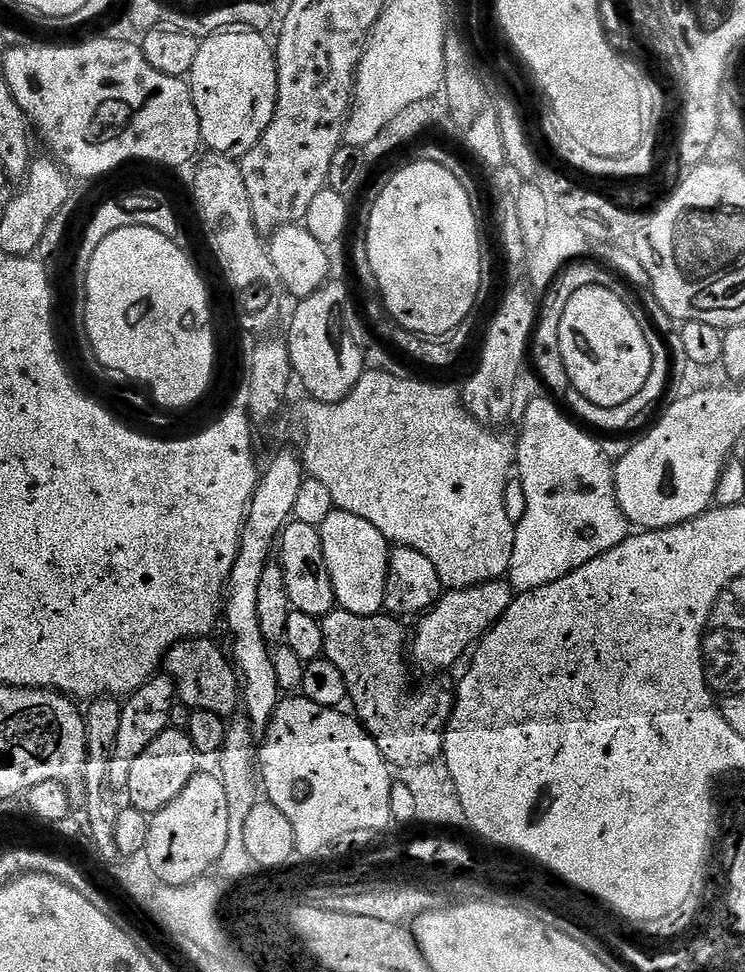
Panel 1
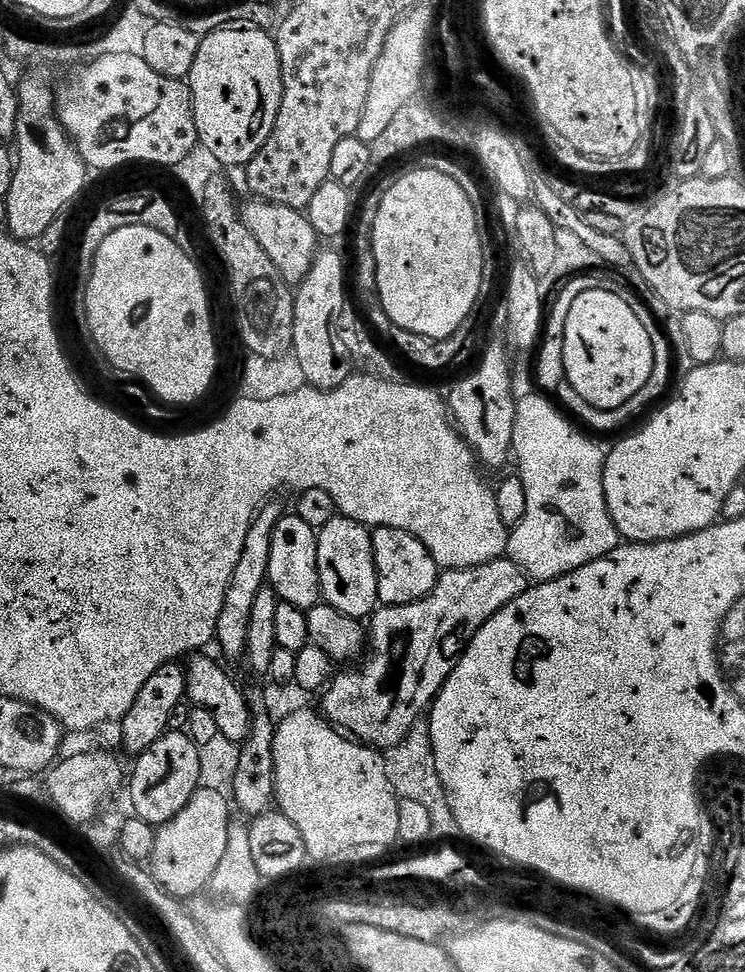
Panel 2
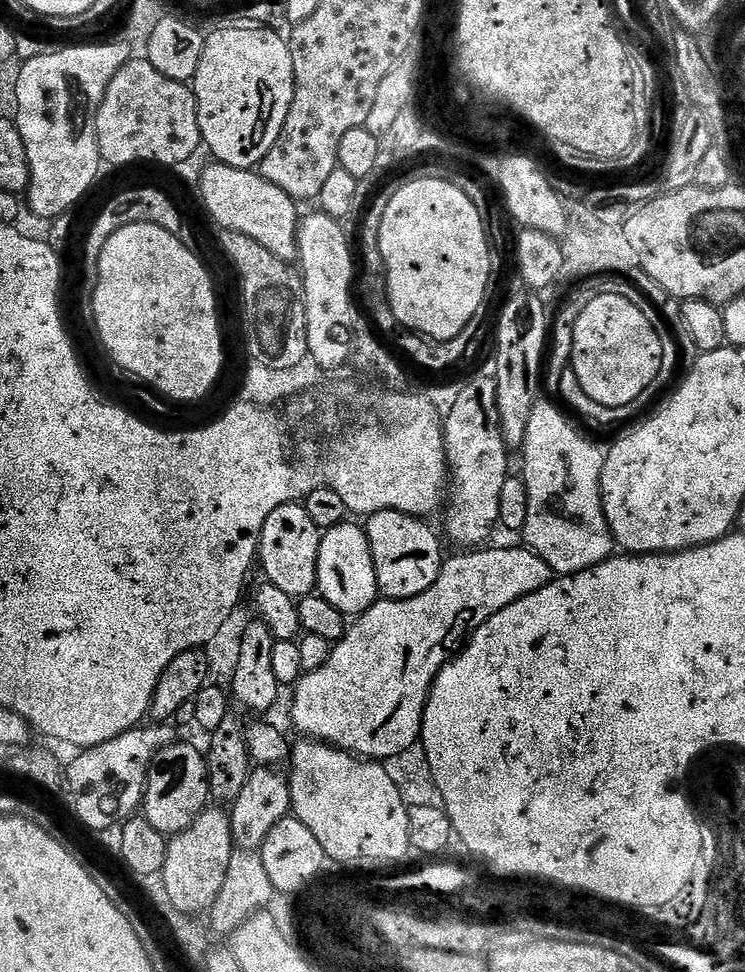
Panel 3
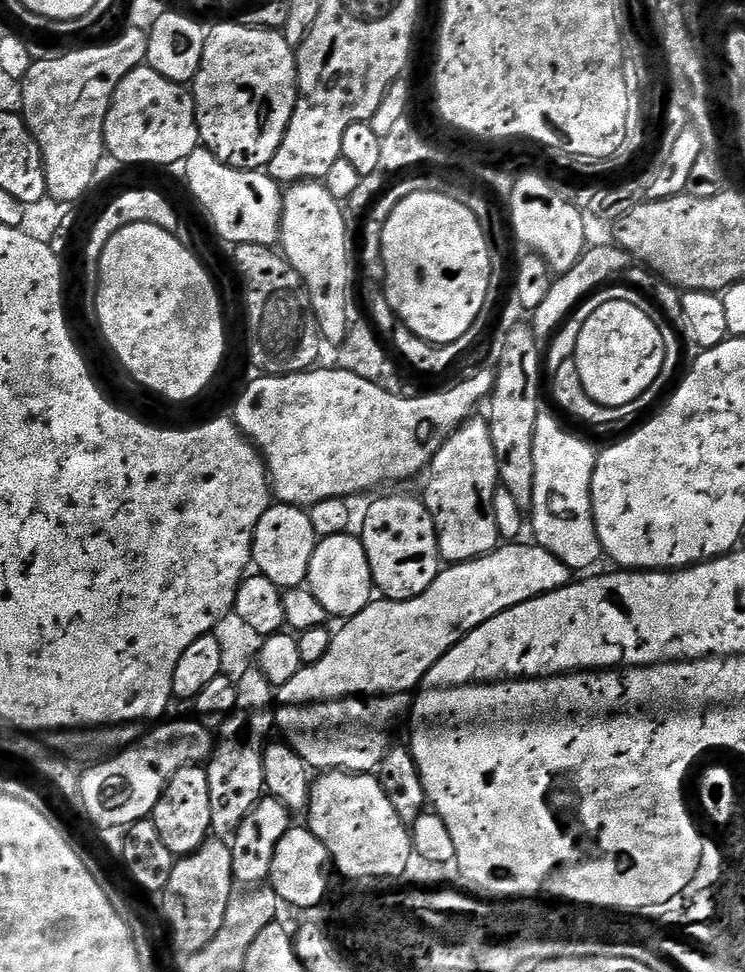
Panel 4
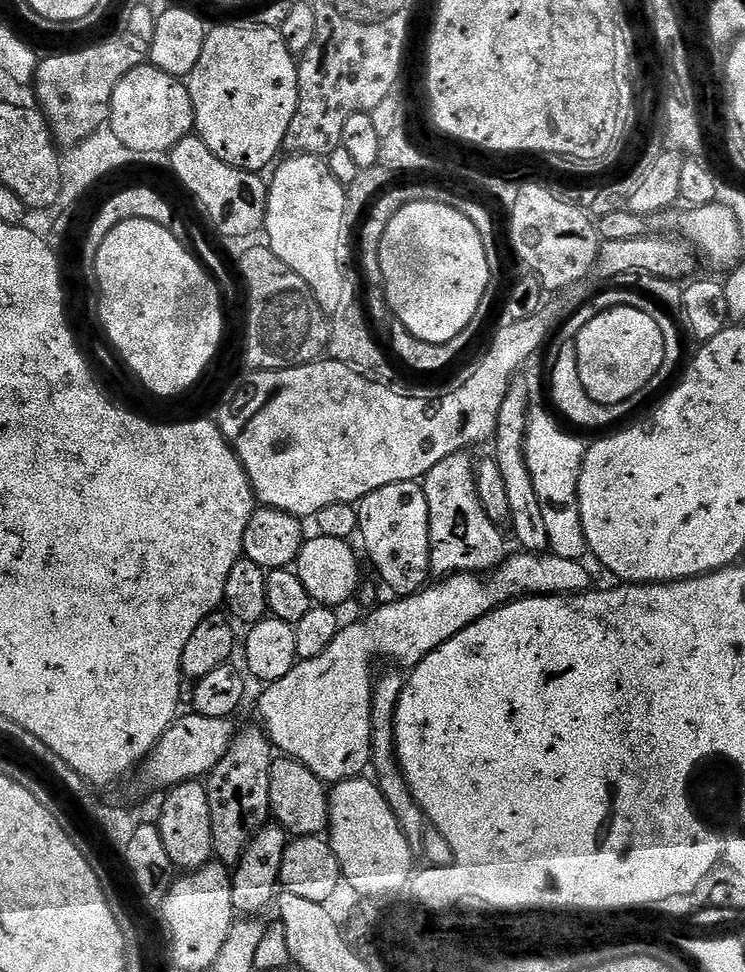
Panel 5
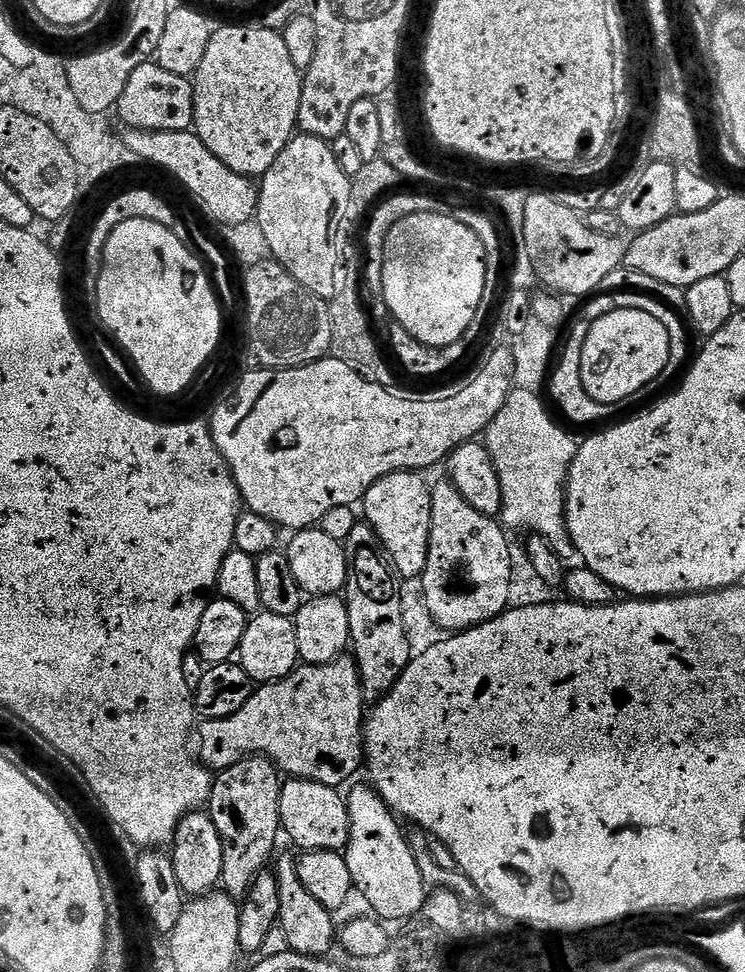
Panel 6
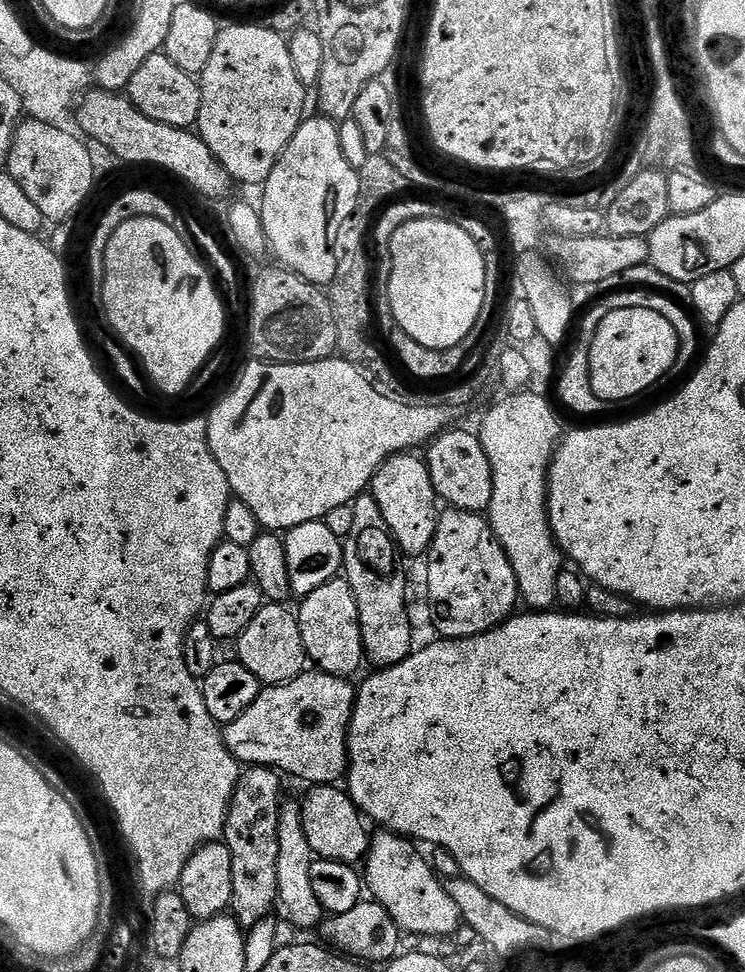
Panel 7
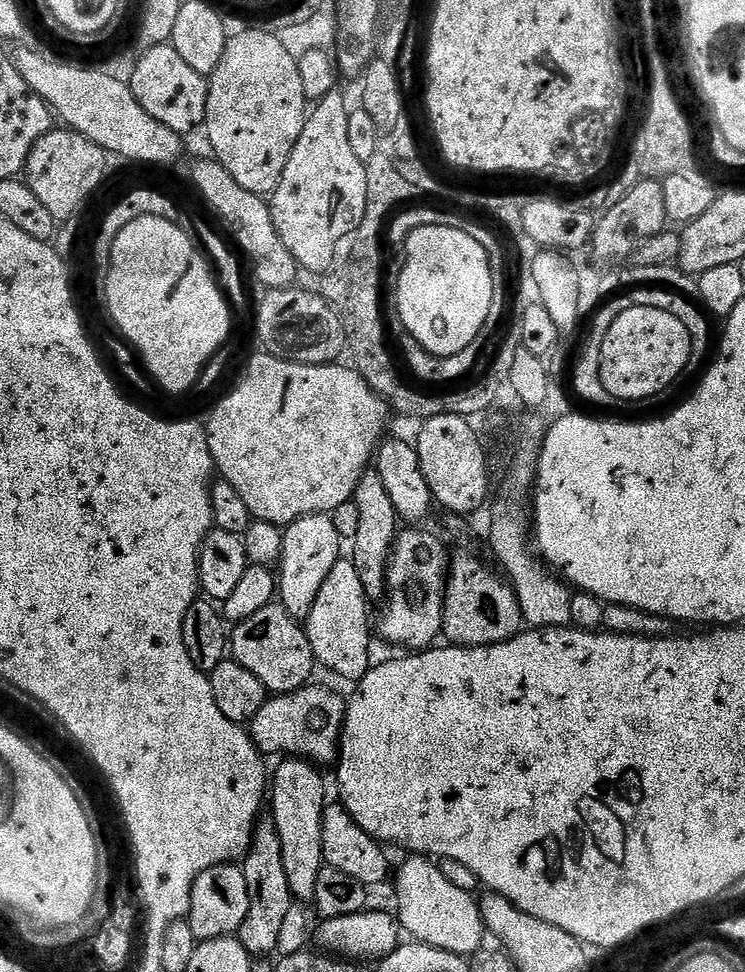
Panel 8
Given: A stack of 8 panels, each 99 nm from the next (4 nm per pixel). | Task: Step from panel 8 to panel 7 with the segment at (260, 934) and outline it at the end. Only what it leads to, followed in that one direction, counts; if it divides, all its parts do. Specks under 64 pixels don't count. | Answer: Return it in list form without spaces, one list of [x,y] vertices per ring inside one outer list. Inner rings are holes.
[[[248,766],[241,771],[240,786],[232,795],[232,807],[228,814],[228,822],[224,827],[223,843],[227,844],[234,870],[234,890],[232,891],[231,915],[247,930],[258,922],[269,919],[273,915],[272,907],[277,907],[278,894],[278,822],[280,821],[280,786],[272,782],[273,769],[259,766]]]

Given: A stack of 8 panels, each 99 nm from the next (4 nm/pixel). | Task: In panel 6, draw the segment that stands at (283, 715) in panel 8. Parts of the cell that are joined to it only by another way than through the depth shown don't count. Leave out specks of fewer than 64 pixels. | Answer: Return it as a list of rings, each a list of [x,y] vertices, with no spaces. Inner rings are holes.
[[[338,658],[329,664],[304,664],[297,667],[295,672],[291,672],[285,680],[277,680],[274,684],[261,684],[253,691],[250,702],[246,702],[246,706],[242,706],[242,710],[238,710],[238,714],[230,714],[230,718],[218,718],[217,720],[199,721],[198,727],[195,729],[194,736],[198,741],[200,739],[200,748],[198,744],[198,759],[205,768],[213,773],[226,770],[230,766],[234,766],[234,762],[244,760],[248,756],[266,756],[277,769],[285,777],[295,778],[298,780],[313,780],[319,784],[325,784],[331,788],[340,788],[344,783],[355,774],[361,771],[362,765],[365,763],[364,758],[364,721],[366,719],[366,703],[363,698],[363,690],[360,687],[360,672],[356,668],[355,659]]]

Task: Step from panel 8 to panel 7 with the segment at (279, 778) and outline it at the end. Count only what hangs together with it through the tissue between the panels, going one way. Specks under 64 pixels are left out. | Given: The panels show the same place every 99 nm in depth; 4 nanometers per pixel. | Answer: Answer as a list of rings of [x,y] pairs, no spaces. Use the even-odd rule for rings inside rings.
[[[285,799],[280,805],[278,822],[278,894],[279,903],[288,911],[287,923],[297,930],[314,929],[325,919],[326,913],[318,894],[314,894],[314,885],[310,883],[310,866],[314,859],[310,842],[306,840],[306,830],[302,828],[301,801]]]

